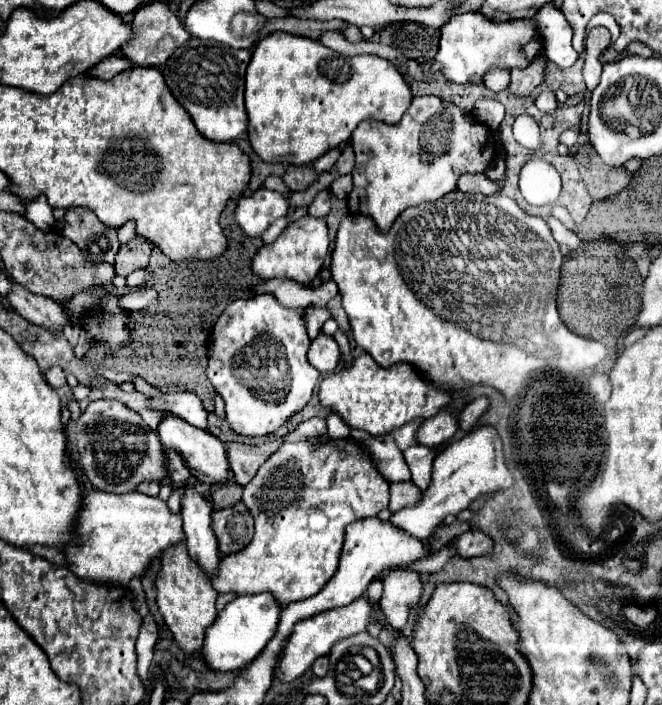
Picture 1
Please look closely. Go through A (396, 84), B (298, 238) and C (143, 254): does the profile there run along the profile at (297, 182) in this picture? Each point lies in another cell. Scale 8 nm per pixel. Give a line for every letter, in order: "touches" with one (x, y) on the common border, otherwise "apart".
A: touches (299, 164)
B: apart
C: apart

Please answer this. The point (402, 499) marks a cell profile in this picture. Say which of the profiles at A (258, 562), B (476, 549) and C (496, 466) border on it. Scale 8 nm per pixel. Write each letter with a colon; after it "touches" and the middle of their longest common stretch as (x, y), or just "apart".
A: touches (389, 495)
B: apart
C: touches (409, 505)

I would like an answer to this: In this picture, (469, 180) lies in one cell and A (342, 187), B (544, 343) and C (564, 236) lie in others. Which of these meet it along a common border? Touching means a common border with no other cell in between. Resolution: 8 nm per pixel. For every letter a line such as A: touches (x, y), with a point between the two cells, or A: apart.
A: apart
B: touches (477, 192)
C: apart

